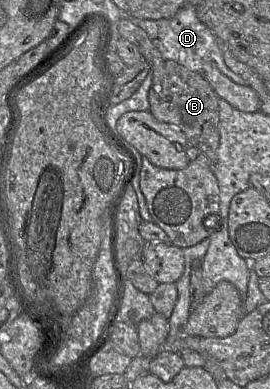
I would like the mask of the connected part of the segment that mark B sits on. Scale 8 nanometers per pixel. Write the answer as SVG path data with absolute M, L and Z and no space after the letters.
M130 19L118 22L120 38L134 44L144 61L150 65L152 84L148 92L149 112L158 121L180 129L190 145L208 156L211 161L217 158L220 144L219 96L211 85L198 73L186 69L173 60L164 59L153 45L146 32Z

